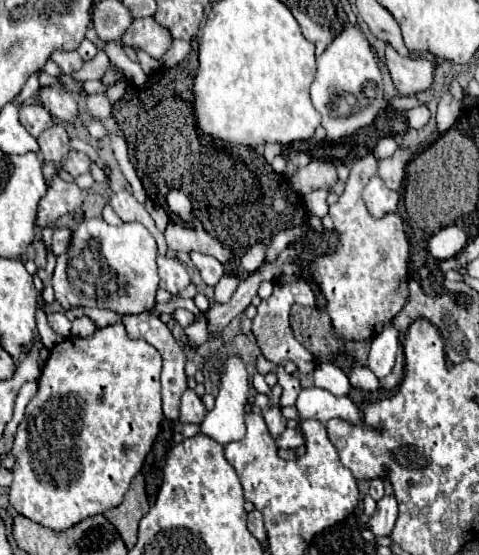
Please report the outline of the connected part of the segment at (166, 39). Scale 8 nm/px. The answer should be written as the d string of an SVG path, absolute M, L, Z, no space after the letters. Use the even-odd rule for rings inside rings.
M154 17L146 19L134 19L132 25L126 29L126 33L118 39L122 47L132 47L134 51L142 49L154 59L160 59L166 49L170 47L170 33L154 21Z

